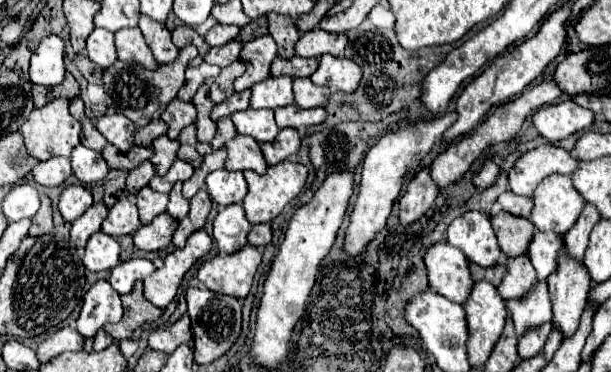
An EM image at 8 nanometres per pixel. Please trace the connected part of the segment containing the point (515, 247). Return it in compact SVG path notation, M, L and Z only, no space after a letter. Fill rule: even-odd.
M500 212L490 220L496 232L498 244L506 256L518 256L526 252L526 244L530 244L530 236L534 234L534 224L528 218Z

